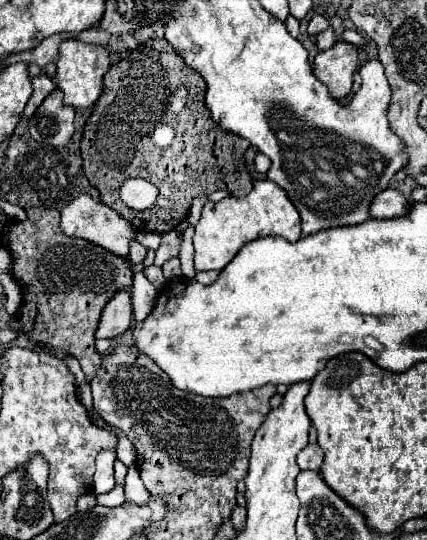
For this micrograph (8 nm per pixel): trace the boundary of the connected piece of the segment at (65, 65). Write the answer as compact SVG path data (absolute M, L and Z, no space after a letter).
M67 39L61 43L59 59L57 59L57 87L65 93L65 103L75 105L75 109L87 109L91 107L103 89L103 77L109 71L109 51L105 45L91 45L81 43L77 39Z

